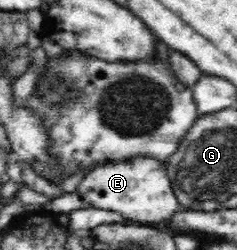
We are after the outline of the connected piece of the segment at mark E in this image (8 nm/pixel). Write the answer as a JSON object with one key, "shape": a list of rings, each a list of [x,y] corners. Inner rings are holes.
{"shape":[[[137,153],[123,160],[106,160],[93,164],[87,169],[73,196],[51,199],[42,206],[42,211],[50,216],[58,213],[70,214],[87,206],[120,213],[130,223],[157,226],[181,208],[174,193],[165,160]]]}

